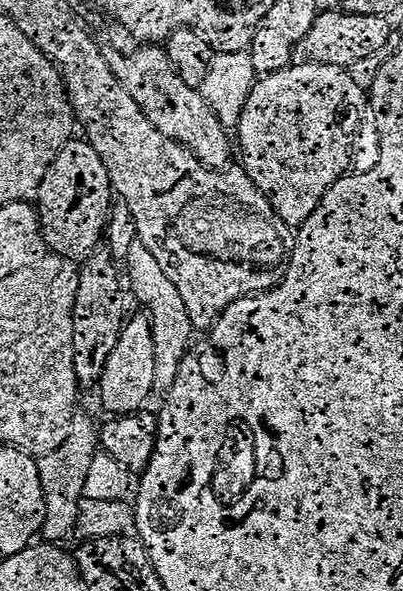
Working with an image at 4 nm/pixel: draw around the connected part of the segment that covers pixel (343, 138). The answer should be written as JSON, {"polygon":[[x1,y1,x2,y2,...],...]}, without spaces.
{"polygon":[[293,63,287,69,261,76,252,88,250,99,238,126,238,149,244,152,243,172,248,174,274,211,293,231,299,230,314,215,324,196,349,172,352,144,366,113,366,93,351,78,348,69,315,63]]}

